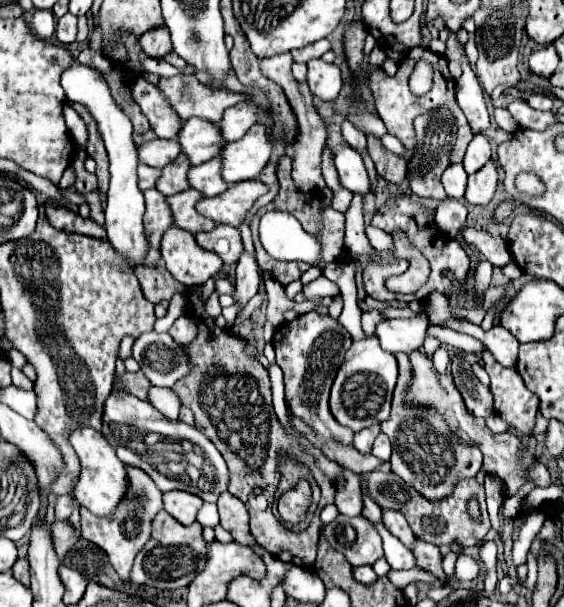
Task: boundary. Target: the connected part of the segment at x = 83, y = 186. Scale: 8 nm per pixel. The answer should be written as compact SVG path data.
M77 155L71 163L71 167L75 169L75 175L77 175L77 181L75 181L75 187L79 193L91 193L91 191L97 191L97 177L93 173L87 173L85 167L81 163L77 163Z

